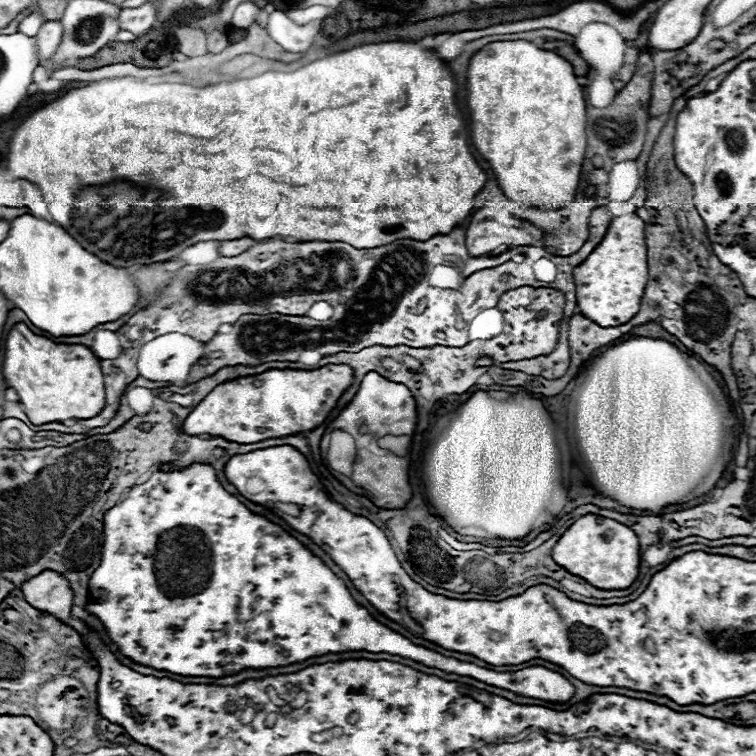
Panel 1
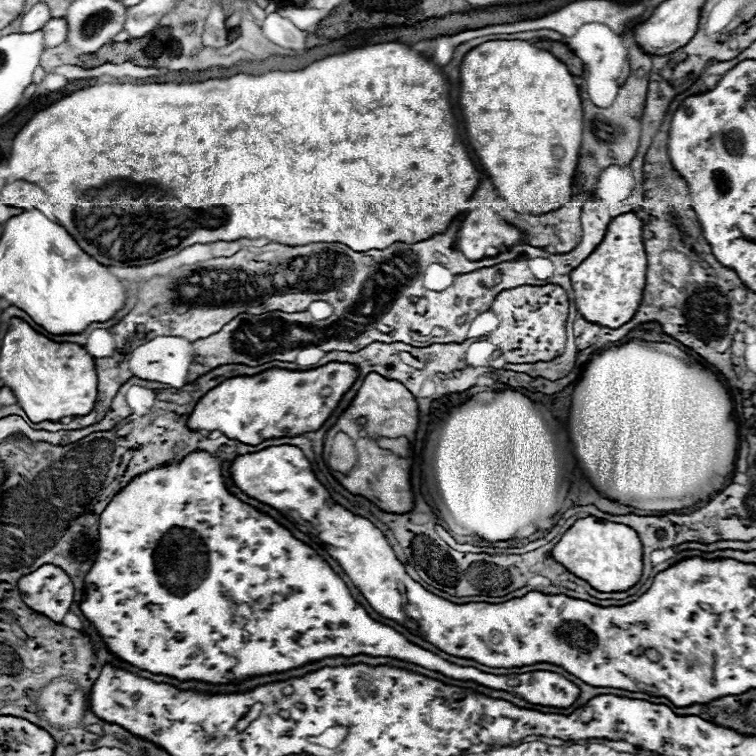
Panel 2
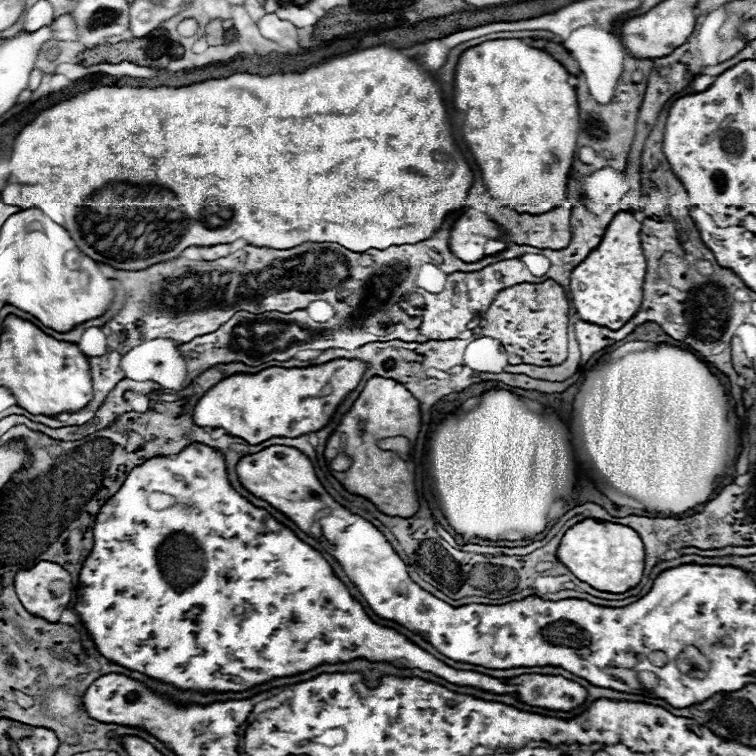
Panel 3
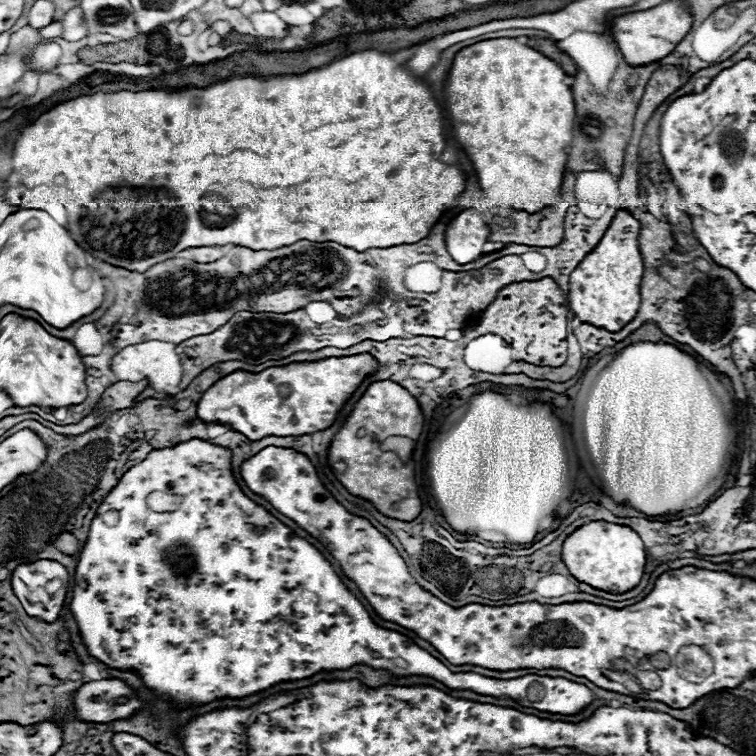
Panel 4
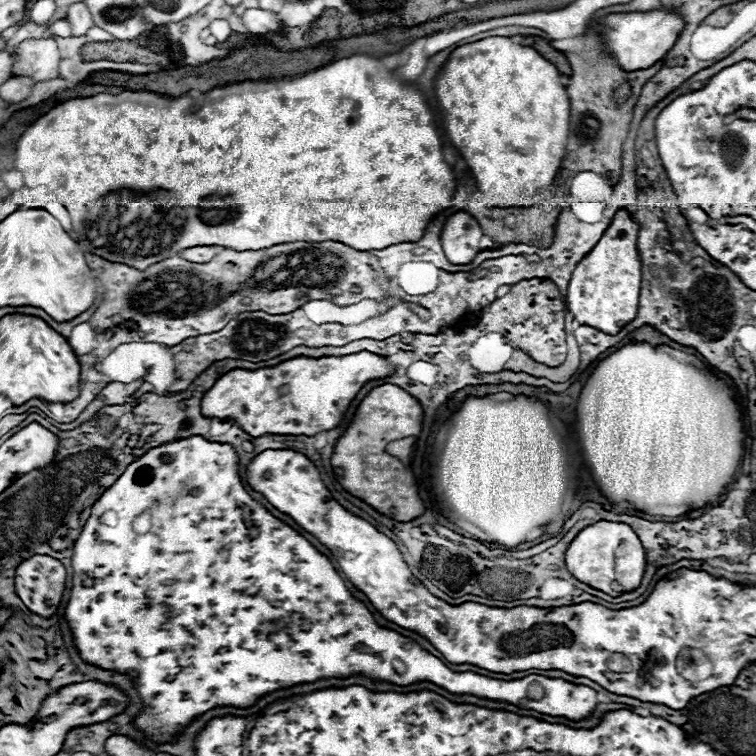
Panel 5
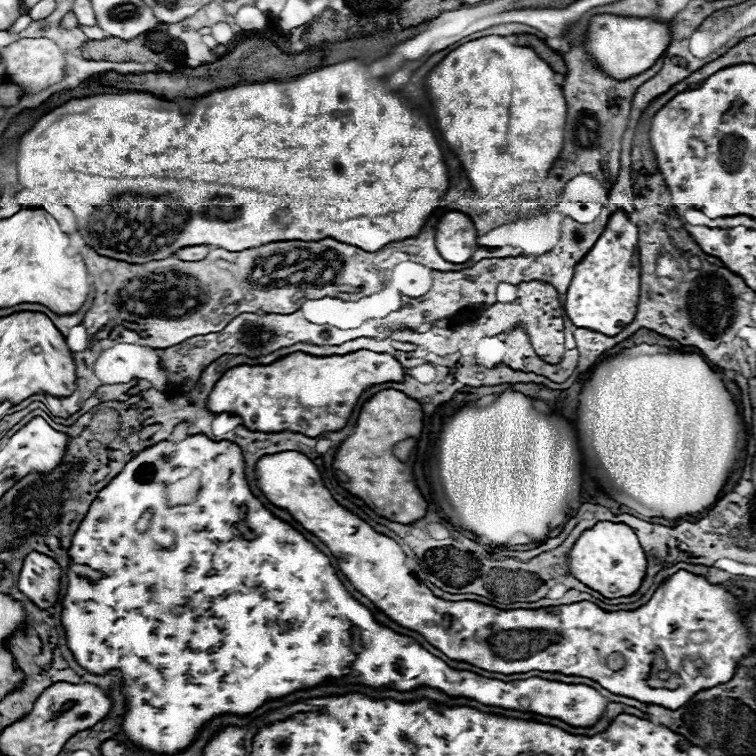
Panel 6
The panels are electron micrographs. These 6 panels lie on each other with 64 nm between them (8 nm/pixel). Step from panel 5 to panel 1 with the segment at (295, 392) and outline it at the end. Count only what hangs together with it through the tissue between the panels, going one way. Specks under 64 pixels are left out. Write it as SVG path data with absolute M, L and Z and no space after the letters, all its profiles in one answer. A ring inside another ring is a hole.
M326 364L316 370L266 370L256 376L236 378L216 386L184 420L182 430L190 436L208 434L228 442L254 444L266 438L282 438L320 426L336 406L342 392L352 384L354 370L346 364Z

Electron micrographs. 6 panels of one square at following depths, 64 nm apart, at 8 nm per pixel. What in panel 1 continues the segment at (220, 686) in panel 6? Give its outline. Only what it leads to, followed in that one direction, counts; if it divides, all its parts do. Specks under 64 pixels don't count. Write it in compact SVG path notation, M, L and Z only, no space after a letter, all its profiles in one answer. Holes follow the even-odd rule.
M192 464L186 470L154 472L148 482L132 486L124 502L106 512L104 534L102 564L90 580L88 612L100 618L120 652L138 664L182 676L228 676L244 668L286 666L328 652L368 650L412 658L530 698L568 702L574 696L572 682L544 666L494 672L418 646L380 624L366 608L354 602L344 582L318 556L280 526L250 512L236 496L228 494L216 480L212 466Z

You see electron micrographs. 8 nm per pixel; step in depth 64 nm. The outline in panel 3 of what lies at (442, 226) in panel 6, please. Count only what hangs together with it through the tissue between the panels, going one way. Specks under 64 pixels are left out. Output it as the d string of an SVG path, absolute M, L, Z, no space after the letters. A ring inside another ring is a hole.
M466 210L454 224L450 236L452 236L452 252L460 260L478 262L484 258L486 240L500 240L504 232L484 212Z

